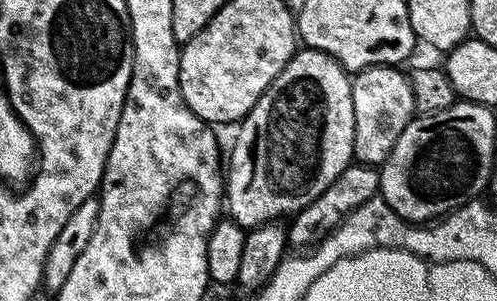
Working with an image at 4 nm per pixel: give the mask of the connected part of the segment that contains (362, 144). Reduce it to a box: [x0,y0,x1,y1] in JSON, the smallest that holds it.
[352,66,416,167]

